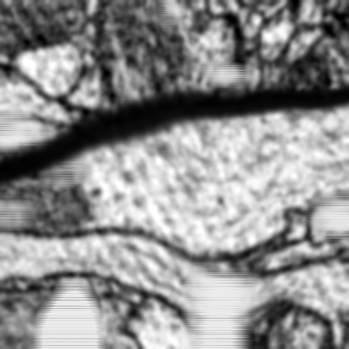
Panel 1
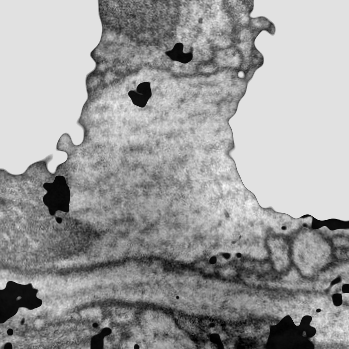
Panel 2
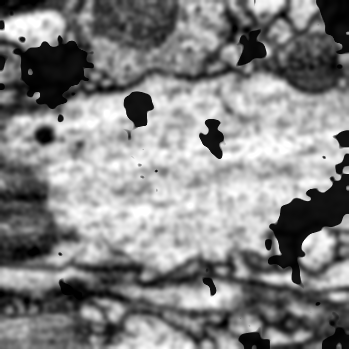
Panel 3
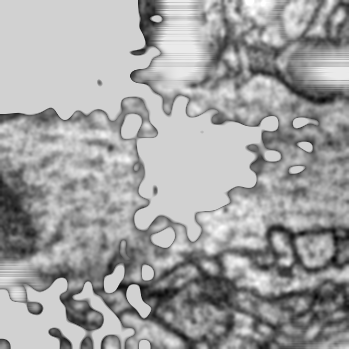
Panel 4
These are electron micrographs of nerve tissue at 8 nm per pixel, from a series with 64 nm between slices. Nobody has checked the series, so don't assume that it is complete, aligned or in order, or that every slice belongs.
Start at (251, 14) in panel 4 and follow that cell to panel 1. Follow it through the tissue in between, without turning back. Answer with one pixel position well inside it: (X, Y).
(275, 38)

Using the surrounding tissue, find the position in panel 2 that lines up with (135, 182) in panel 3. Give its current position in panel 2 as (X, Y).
(134, 182)

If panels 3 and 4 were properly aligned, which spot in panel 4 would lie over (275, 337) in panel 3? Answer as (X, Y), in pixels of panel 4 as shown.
(275, 337)

